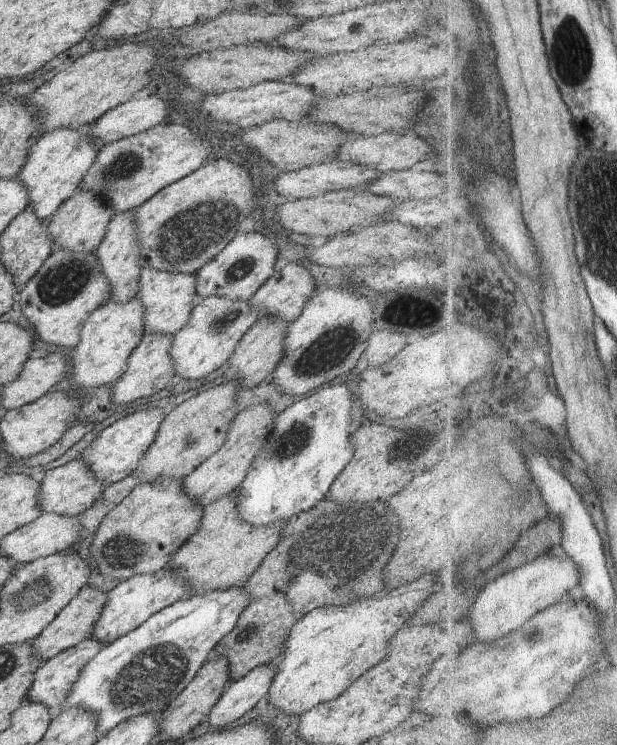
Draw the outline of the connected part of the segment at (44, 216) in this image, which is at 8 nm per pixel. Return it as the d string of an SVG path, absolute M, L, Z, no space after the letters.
M58 126L56 130L46 132L33 143L22 172L17 174L17 180L28 190L28 204L34 208L40 220L50 220L54 211L75 194L82 178L94 164L101 147L98 142L90 140L86 129L70 130L68 126Z

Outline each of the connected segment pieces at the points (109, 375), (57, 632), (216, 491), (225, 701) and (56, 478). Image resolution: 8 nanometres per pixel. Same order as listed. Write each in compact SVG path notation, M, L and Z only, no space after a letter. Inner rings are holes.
M136 295L128 302L108 301L98 307L84 324L80 342L71 356L74 391L80 396L91 394L98 388L112 386L126 372L128 357L144 335L144 306Z
M90 584L83 586L82 590L60 610L56 618L34 640L30 641L34 654L45 662L54 655L89 639L92 636L94 624L98 622L104 606L106 606L106 592L92 588Z
M254 404L246 409L238 411L238 416L232 420L230 430L226 434L226 442L211 454L196 470L193 470L184 479L184 492L194 498L194 502L208 506L216 502L218 498L238 491L242 481L246 478L256 454L262 450L262 444L266 442L266 436L272 430L274 420L278 414L272 407L262 404Z
M277 661L258 666L243 676L230 683L214 704L214 708L207 715L207 721L219 729L231 727L252 710L268 694L276 672Z
M81 455L64 465L40 474L40 482L40 490L38 490L40 510L54 512L54 514L68 514L68 516L80 516L85 510L92 508L94 502L98 502L106 490L104 482L98 480L92 470L88 470Z

